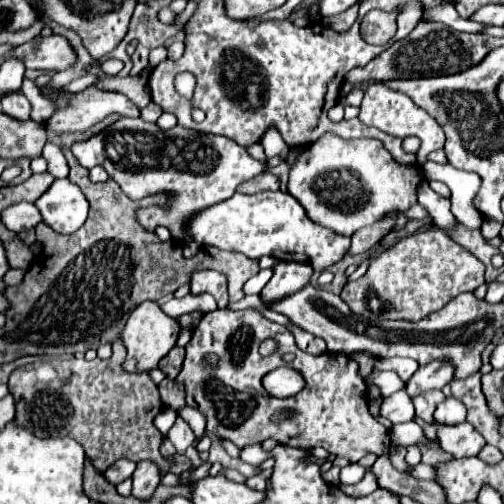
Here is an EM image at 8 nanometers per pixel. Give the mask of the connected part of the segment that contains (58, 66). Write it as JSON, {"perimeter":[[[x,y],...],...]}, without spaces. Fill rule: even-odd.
{"perimeter":[[[35,37],[29,43],[23,43],[13,49],[11,57],[23,59],[27,69],[41,71],[63,71],[75,63],[75,53],[65,37]]]}

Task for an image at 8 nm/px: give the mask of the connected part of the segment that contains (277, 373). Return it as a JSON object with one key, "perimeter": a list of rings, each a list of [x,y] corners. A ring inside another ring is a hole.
{"perimeter":[[[281,367],[263,377],[263,385],[273,397],[291,397],[297,395],[303,387],[303,375],[291,367]]]}

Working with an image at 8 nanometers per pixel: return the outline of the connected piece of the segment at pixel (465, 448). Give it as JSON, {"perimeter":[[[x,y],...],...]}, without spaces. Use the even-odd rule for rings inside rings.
{"perimeter":[[[433,421],[433,425],[437,427],[437,439],[439,439],[441,449],[447,451],[447,453],[451,453],[457,459],[461,459],[461,457],[473,457],[485,445],[483,435],[477,433],[475,427],[469,425],[469,423],[441,425],[441,423]]]}

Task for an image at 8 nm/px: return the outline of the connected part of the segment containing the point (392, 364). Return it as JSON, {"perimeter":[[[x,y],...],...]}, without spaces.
{"perimeter":[[[393,357],[393,359],[375,359],[375,369],[379,371],[395,371],[403,381],[407,381],[417,365],[411,363],[411,359],[399,359],[399,357]]]}

